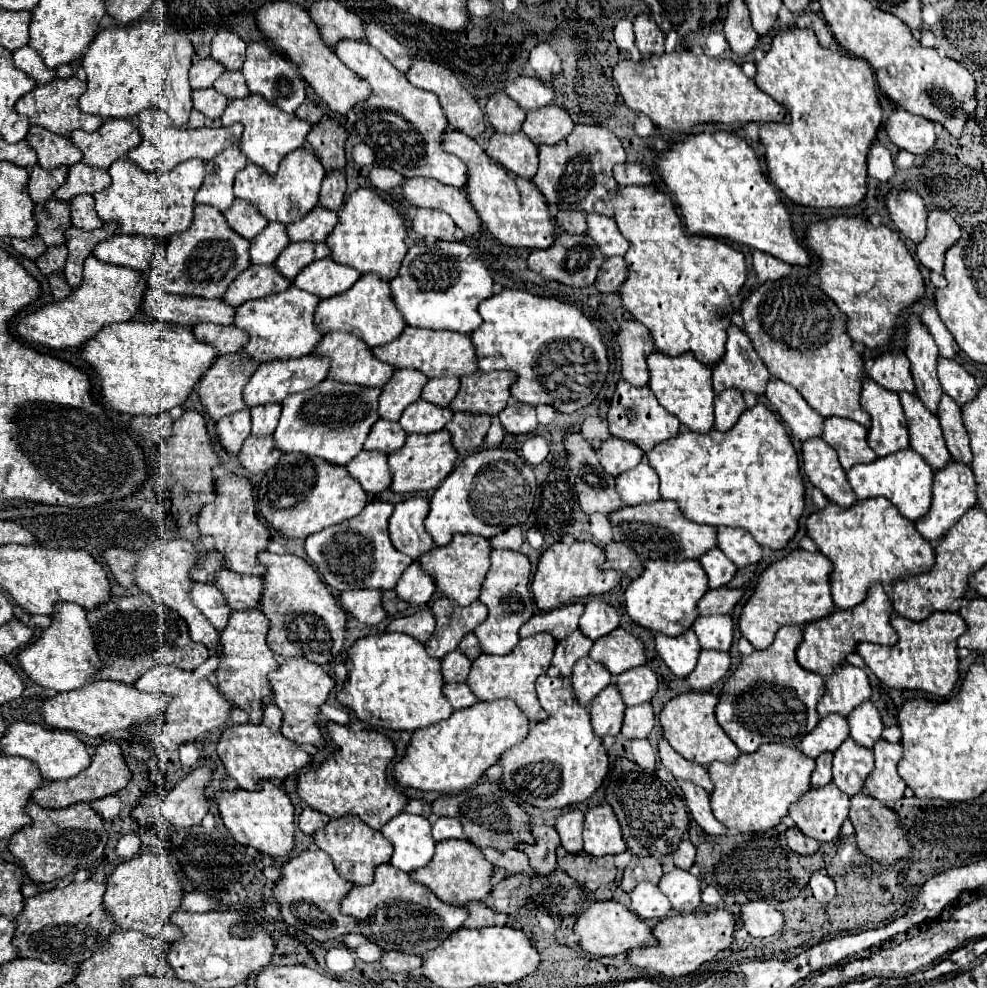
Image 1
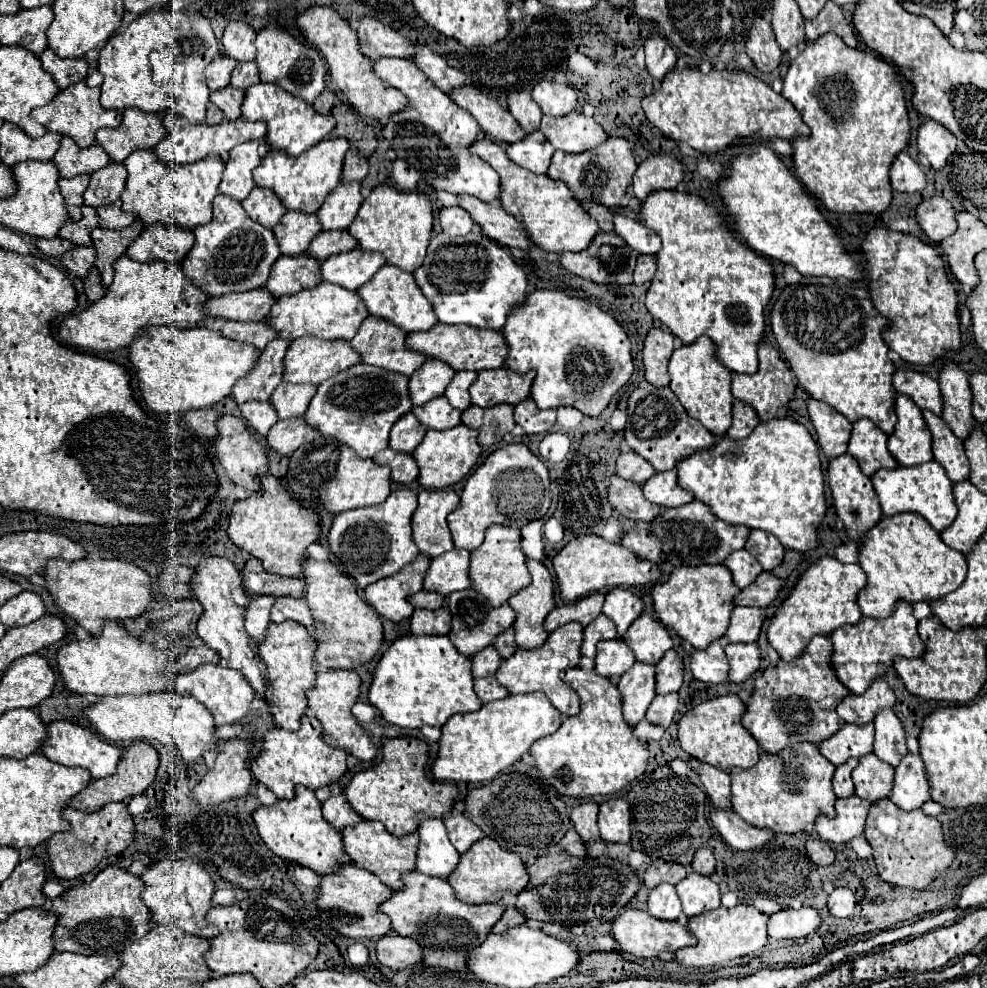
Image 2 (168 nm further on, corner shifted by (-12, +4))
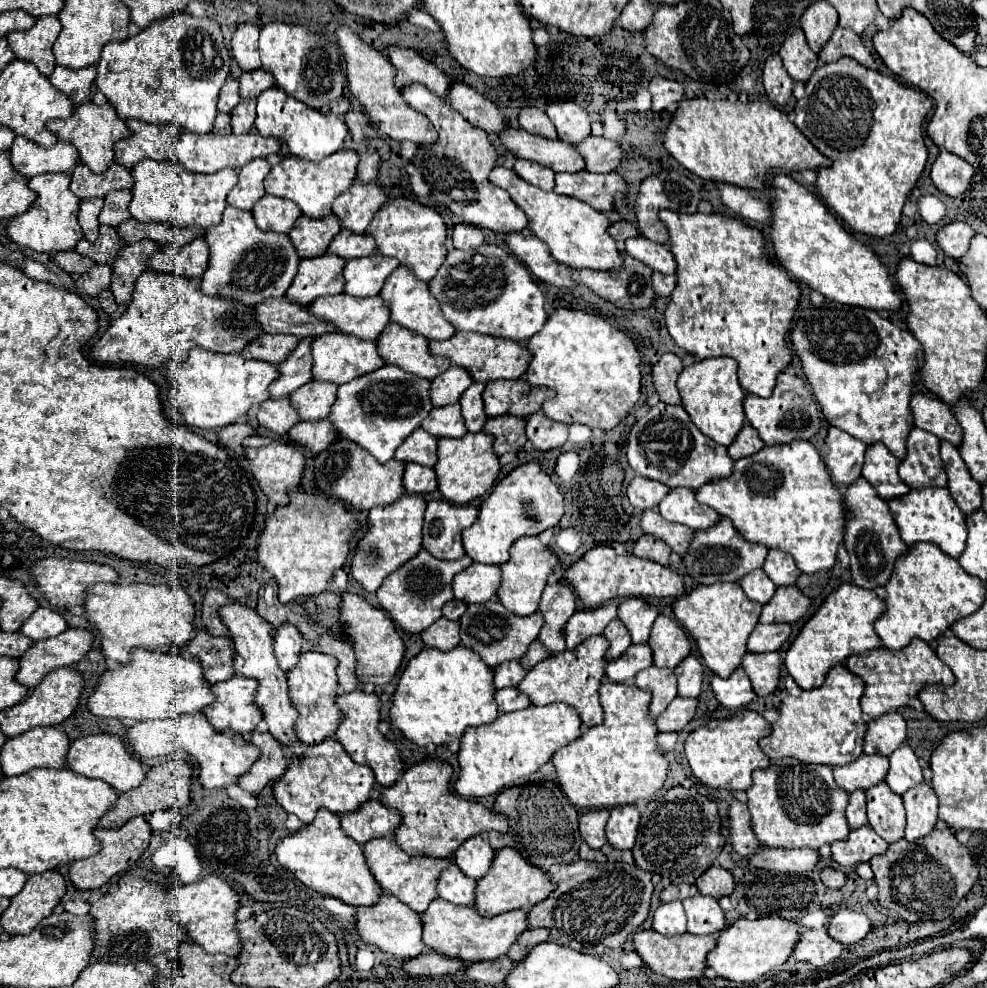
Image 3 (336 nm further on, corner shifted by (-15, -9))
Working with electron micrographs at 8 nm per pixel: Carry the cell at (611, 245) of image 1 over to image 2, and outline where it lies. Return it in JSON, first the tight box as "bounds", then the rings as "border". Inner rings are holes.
{"bounds":[613,213,661,255],"border":[[[617,213],[613,217],[613,225],[615,225],[615,231],[623,237],[623,241],[631,249],[635,249],[639,253],[645,253],[645,255],[653,255],[661,249],[659,237],[651,229],[641,225],[637,219],[631,219],[631,217],[625,217],[625,215]]]}

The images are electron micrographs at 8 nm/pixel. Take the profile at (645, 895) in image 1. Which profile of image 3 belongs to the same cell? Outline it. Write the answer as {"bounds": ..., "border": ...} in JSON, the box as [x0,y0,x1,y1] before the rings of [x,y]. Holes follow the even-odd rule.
{"bounds":[654,902,686,936],"border":[[[682,902],[660,904],[654,912],[654,930],[664,936],[678,936],[686,932],[686,914]]]}

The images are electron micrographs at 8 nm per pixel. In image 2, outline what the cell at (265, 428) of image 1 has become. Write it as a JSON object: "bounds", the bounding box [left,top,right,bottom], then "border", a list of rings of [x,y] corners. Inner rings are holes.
{"bounds":[271,383,317,421],"border":[[[281,383],[273,395],[271,395],[271,405],[277,411],[279,421],[291,419],[291,417],[301,417],[311,401],[311,397],[315,395],[317,387],[315,385],[287,385]]]}

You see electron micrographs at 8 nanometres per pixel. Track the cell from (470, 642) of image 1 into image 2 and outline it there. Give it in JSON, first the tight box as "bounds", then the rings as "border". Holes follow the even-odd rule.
{"bounds":[493,629,515,659],"border":[[[507,629],[505,633],[499,633],[497,637],[495,637],[495,641],[493,641],[493,647],[501,653],[501,657],[503,659],[507,659],[509,655],[513,655],[515,653],[515,641],[513,641],[513,629]]]}

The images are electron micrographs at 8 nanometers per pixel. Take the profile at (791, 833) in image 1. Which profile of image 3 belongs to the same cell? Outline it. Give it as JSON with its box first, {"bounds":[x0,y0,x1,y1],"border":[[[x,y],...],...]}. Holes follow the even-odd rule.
{"bounds":[820,866,846,888],"border":[[[828,866],[828,868],[824,868],[822,872],[820,872],[820,878],[822,878],[822,882],[828,886],[828,888],[842,888],[844,884],[846,884],[846,874],[842,872],[842,870],[836,870],[836,868],[832,868],[832,866]]]}

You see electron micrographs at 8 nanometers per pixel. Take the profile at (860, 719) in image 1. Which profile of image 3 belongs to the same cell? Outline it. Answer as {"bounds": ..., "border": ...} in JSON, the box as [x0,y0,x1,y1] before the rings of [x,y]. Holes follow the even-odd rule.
{"bounds":[886,744,922,796],"border":[[[908,744],[900,746],[898,750],[892,752],[890,756],[890,772],[886,776],[886,784],[898,794],[902,796],[904,792],[908,792],[912,786],[922,784],[922,768],[918,764],[916,754],[912,752],[912,748]]]}

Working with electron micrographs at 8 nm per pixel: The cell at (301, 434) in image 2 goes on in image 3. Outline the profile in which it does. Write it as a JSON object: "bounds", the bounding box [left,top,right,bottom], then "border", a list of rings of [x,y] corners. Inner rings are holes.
{"bounds":[288,420,338,454],"border":[[[328,420],[298,422],[288,432],[288,436],[290,436],[290,440],[294,440],[294,444],[298,444],[300,448],[310,450],[312,454],[324,452],[338,438],[332,422],[328,422]]]}

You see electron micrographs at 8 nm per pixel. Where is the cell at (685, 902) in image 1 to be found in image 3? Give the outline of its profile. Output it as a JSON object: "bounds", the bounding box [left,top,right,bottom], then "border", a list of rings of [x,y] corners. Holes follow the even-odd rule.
{"bounds":[682,894,724,934],"border":[[[698,894],[694,898],[686,898],[682,904],[688,916],[690,934],[714,934],[724,928],[724,912],[716,898]]]}

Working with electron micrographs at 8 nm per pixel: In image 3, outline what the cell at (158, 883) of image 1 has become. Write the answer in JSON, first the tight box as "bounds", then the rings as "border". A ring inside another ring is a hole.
{"bounds":[172,876,242,956],"border":[[[206,876],[194,884],[176,884],[172,894],[176,896],[178,920],[188,930],[188,938],[200,944],[208,954],[238,956],[242,952],[242,938],[236,932],[236,912],[240,908],[240,896],[228,882],[216,876]]]}

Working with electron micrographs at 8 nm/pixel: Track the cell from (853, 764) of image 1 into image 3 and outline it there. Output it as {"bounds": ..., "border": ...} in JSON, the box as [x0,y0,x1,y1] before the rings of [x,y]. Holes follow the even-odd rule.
{"bounds":[868,782,906,844],"border":[[[886,782],[870,788],[868,798],[868,822],[874,832],[884,838],[888,844],[904,838],[906,814],[902,798],[896,796]]]}

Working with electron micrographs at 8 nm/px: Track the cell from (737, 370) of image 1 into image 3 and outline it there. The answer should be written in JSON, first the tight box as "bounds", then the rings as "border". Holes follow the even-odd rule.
{"bounds":[744,372,822,446],"border":[[[786,372],[778,376],[778,384],[772,396],[760,398],[760,396],[748,394],[744,398],[744,412],[746,412],[748,422],[758,430],[766,446],[788,444],[794,440],[810,440],[820,432],[820,422],[822,422],[822,412],[818,410],[818,404],[808,384],[804,384],[802,378],[790,376]]]}

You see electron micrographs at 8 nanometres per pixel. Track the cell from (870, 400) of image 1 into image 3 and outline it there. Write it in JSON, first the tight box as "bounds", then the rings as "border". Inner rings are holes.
{"bounds":[900,428,948,488],"border":[[[912,428],[908,436],[908,456],[900,464],[900,478],[910,488],[946,486],[948,476],[940,458],[940,440],[920,428]]]}

